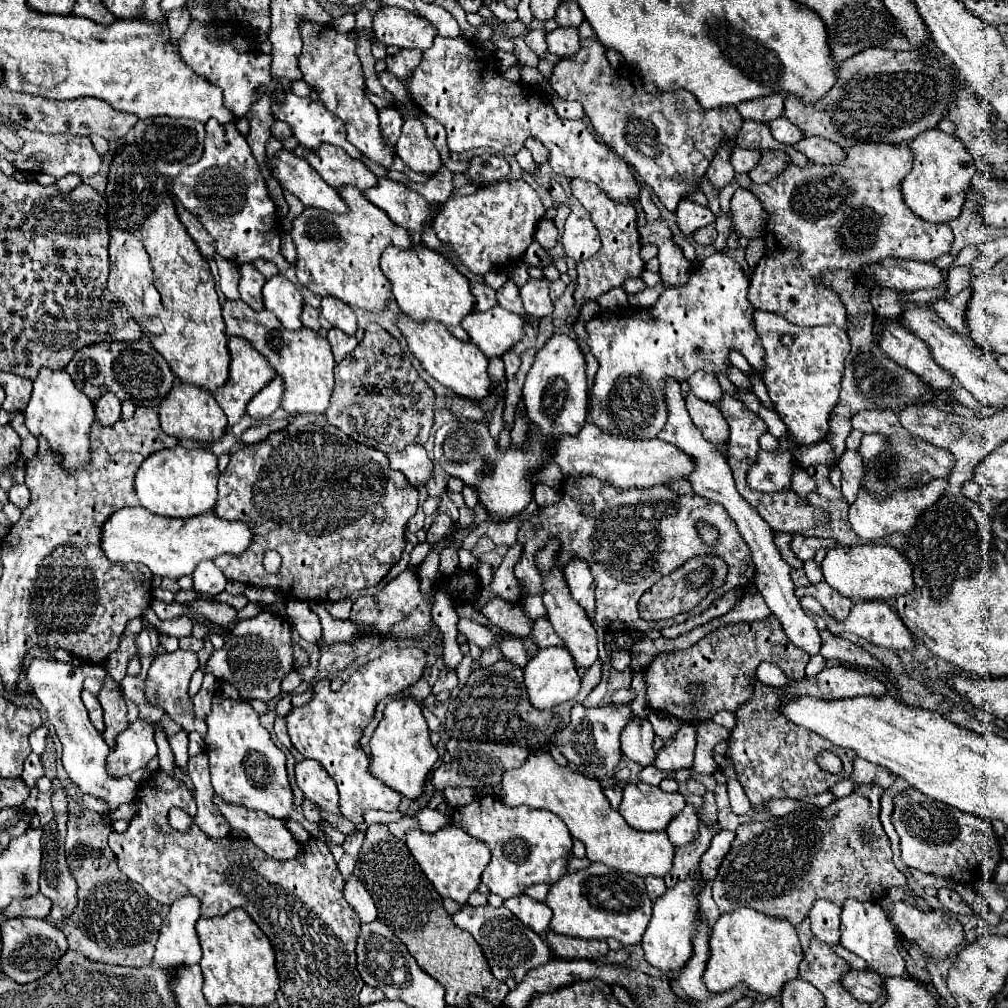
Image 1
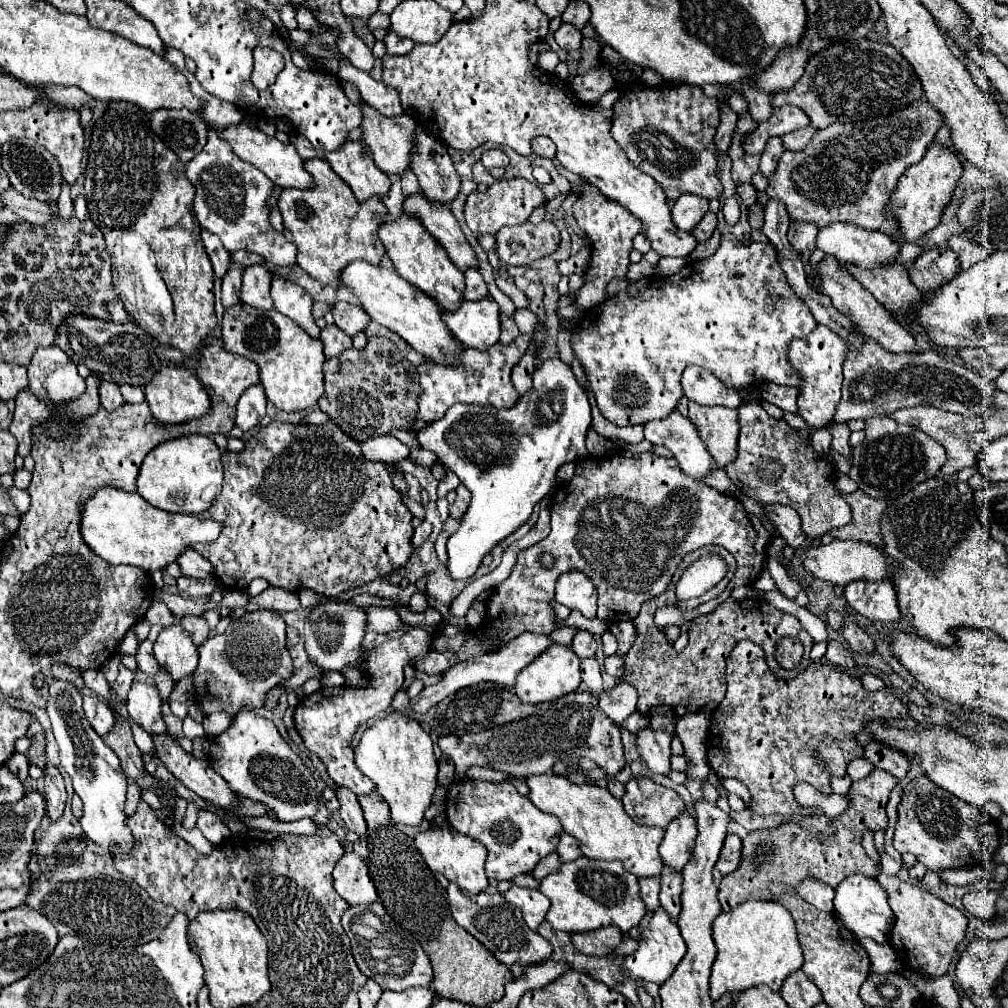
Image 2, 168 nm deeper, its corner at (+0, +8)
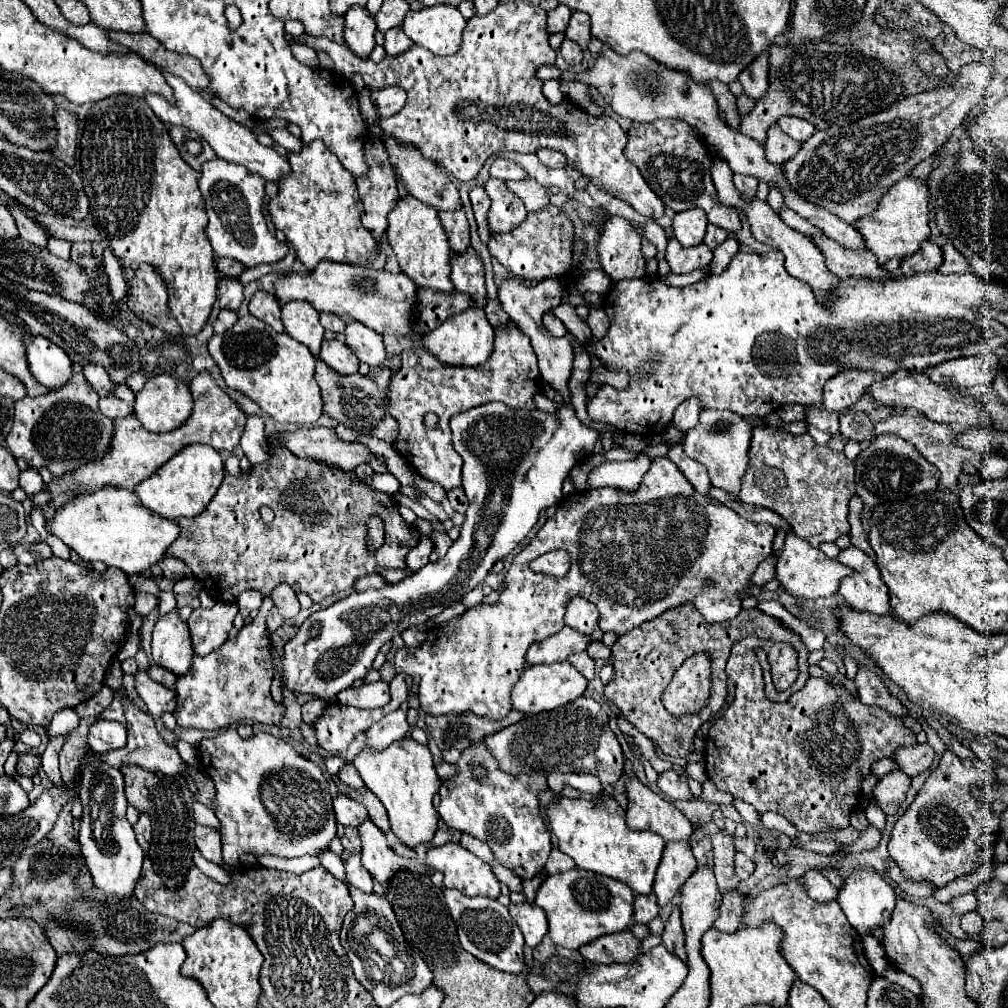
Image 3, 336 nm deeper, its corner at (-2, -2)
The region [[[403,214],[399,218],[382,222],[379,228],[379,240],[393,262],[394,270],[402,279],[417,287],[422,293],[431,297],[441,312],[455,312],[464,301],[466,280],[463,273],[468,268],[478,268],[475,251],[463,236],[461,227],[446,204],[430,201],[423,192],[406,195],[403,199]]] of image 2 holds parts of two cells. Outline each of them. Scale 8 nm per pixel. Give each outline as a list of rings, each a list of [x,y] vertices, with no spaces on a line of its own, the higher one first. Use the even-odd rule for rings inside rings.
[[[418,192],[406,195],[402,206],[402,213],[420,221],[461,271],[478,268],[475,251],[463,236],[460,224],[446,204],[430,201],[423,192]]]
[[[402,214],[399,218],[382,222],[378,231],[384,250],[402,279],[431,297],[441,312],[450,313],[459,309],[466,289],[464,272],[451,261],[445,249],[423,228],[420,221],[409,214]]]

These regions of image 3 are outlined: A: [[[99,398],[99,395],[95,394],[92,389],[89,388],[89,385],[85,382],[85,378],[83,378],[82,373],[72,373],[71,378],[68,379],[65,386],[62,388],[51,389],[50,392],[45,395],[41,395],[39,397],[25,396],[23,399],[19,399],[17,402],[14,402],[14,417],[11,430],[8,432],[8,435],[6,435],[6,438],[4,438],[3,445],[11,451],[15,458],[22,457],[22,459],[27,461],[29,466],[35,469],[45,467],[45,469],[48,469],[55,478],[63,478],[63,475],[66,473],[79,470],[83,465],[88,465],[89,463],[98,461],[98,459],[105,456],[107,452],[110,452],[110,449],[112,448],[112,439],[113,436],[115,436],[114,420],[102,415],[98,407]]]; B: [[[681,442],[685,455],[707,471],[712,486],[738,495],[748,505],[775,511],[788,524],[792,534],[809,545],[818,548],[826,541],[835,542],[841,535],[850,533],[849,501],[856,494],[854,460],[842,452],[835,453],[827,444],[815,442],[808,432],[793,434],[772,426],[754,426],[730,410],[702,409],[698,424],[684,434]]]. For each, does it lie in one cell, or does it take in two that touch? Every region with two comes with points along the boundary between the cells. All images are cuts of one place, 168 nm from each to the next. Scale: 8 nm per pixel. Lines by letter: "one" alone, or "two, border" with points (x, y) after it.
A: one
B: two, border (754, 426), (748, 449), (748, 466), (742, 477), (738, 494)

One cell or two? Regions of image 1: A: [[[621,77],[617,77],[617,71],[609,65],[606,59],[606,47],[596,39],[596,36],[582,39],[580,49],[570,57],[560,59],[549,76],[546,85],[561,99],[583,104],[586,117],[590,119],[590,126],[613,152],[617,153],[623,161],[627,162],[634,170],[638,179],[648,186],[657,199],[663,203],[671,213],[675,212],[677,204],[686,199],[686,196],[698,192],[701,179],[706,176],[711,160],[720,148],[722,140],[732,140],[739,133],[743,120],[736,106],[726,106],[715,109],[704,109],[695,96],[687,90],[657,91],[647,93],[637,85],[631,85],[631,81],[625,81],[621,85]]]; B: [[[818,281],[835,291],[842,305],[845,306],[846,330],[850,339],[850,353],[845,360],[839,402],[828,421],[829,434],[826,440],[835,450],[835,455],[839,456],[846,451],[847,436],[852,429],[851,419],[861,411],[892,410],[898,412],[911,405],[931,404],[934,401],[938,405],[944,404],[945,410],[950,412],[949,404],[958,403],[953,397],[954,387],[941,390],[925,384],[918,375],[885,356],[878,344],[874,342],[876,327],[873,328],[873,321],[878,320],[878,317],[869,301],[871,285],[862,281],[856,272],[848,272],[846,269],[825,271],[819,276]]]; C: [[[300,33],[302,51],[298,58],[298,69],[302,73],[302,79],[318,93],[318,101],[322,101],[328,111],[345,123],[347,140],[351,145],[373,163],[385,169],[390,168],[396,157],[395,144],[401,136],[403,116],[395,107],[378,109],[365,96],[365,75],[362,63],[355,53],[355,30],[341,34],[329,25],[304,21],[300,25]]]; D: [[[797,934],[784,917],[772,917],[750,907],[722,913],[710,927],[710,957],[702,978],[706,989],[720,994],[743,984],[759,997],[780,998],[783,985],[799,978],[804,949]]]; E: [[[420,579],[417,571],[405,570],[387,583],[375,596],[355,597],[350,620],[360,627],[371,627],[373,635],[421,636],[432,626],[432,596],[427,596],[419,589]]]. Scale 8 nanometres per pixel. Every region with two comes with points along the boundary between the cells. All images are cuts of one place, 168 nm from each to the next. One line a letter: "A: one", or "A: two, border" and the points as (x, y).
A: one
B: one
C: two, border (378, 109), (380, 131), (384, 138), (394, 146)
D: one
E: one

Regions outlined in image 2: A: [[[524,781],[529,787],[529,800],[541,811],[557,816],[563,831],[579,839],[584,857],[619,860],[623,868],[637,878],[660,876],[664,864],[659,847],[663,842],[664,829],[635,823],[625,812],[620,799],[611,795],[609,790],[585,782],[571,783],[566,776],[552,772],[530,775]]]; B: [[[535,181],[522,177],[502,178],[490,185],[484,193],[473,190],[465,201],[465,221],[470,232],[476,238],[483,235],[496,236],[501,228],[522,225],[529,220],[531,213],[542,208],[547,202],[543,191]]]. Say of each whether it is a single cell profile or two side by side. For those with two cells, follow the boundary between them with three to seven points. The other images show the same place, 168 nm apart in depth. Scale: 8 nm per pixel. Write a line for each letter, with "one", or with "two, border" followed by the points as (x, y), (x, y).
A: one
B: one

